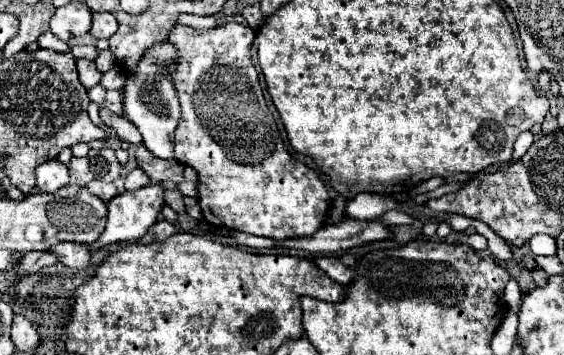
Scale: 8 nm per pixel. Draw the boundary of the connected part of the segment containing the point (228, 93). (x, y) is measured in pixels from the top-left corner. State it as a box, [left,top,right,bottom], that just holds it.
[169,21,329,239]

